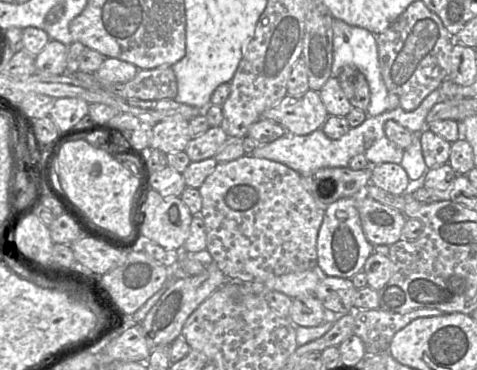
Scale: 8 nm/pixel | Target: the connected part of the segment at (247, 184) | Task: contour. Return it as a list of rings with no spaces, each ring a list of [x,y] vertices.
[[[245,154],[238,159],[218,163],[214,171],[205,179],[198,189],[202,197],[200,215],[205,222],[206,249],[229,281],[241,282],[242,285],[257,285],[261,288],[265,281],[270,278],[292,272],[304,272],[318,267],[317,238],[327,207],[315,201],[313,196],[305,189],[302,183],[302,175],[297,171],[280,162],[265,158],[256,158],[252,155]]]

